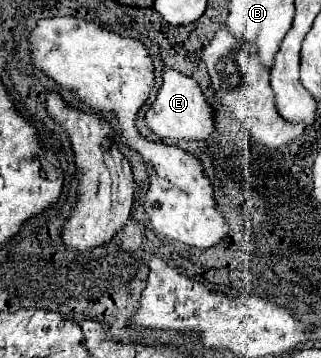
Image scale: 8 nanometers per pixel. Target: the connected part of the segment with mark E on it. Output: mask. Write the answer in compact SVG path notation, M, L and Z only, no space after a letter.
M163 72L161 86L157 90L157 98L147 110L145 124L149 130L159 138L173 138L173 140L205 140L213 132L213 114L207 100L201 94L199 84L183 76L179 72Z

